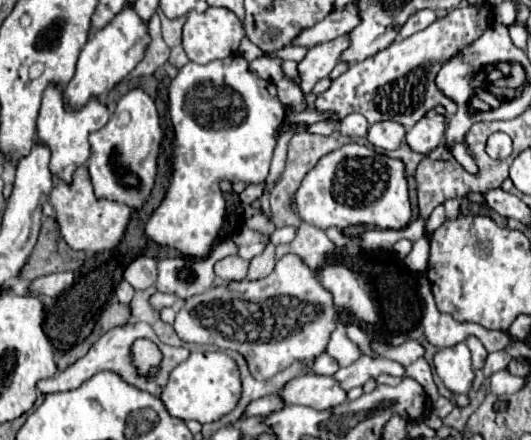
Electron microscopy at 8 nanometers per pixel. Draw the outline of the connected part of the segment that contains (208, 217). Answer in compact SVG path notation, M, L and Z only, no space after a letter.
M228 56L224 60L214 60L210 64L188 62L170 84L170 118L174 124L174 174L166 198L152 214L146 224L146 234L162 244L172 246L188 256L206 256L210 246L222 228L226 200L218 182L222 178L230 182L262 184L268 176L270 160L276 148L276 130L286 116L286 108L276 96L276 86L270 80L260 80L248 70L248 62L240 56Z

